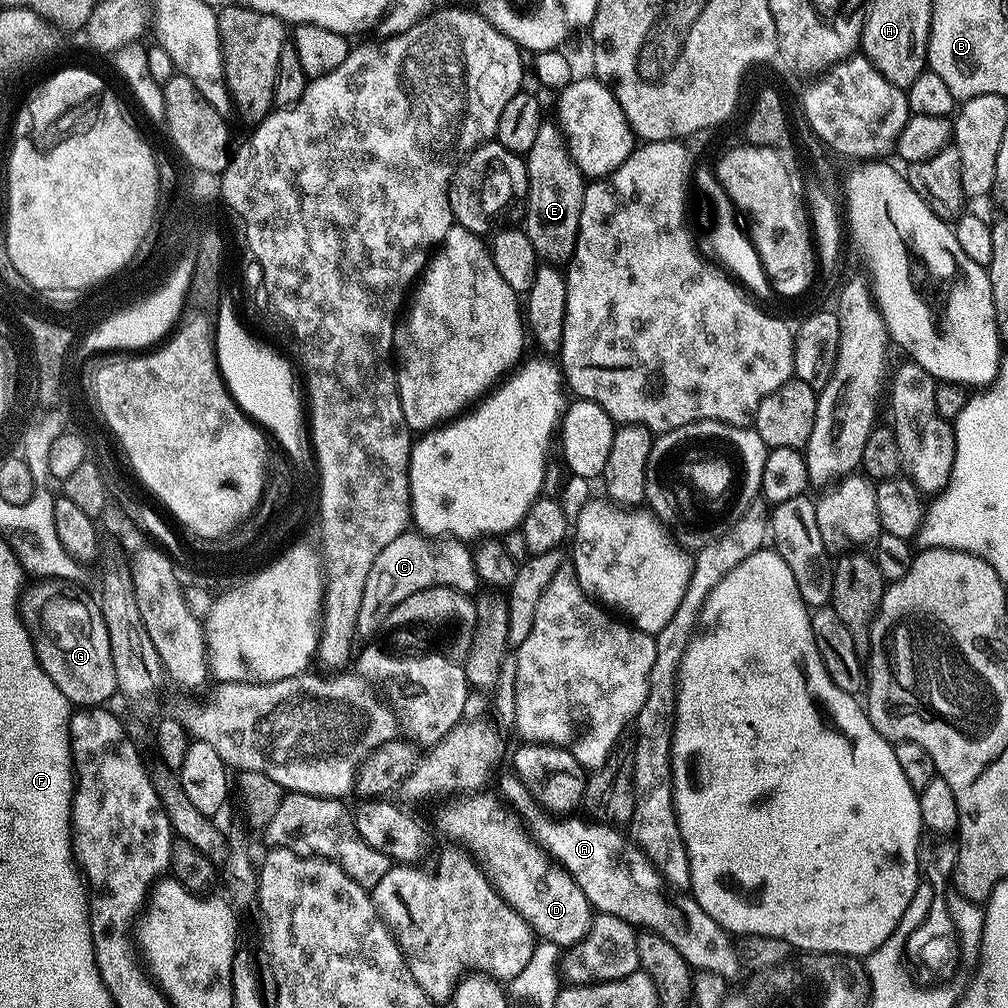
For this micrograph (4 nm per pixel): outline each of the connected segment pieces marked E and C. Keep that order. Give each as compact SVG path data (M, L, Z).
M541 122L538 134L534 137L534 146L530 146L526 154L524 166L528 175L528 191L523 201L524 233L530 238L537 257L571 261L576 254L578 222L582 214L586 177L574 162L559 123Z
M406 530L378 558L374 558L374 566L370 566L370 574L366 574L366 590L362 590L362 604L358 606L355 631L364 638L372 638L380 627L385 627L392 608L400 602L430 587L452 587L456 591L472 594L477 591L476 584L481 583L476 572L476 561L473 551L465 543L453 542L451 539L440 541L427 538L415 531Z

